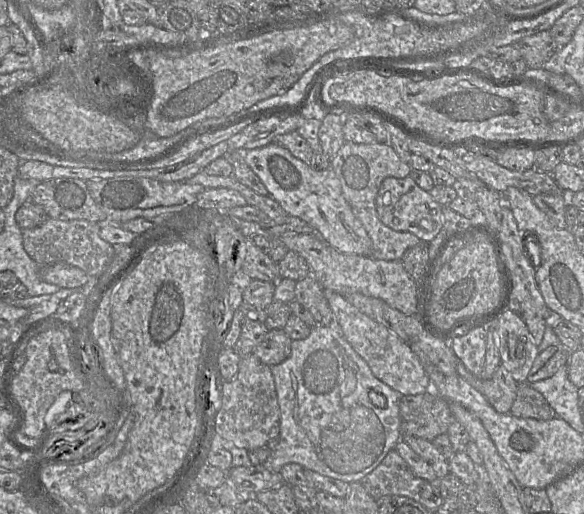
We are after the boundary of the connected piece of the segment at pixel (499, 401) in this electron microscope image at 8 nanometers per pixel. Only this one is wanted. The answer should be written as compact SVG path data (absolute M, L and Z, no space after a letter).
M459 359L456 372L483 394L497 412L501 414L510 413L517 394L518 383L503 365L500 364L488 380L474 376Z

